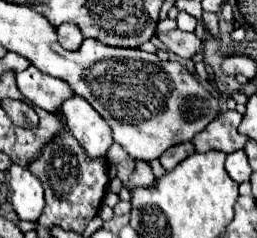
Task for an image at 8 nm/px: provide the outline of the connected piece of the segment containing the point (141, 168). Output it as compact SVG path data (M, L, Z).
M136 160L134 172L130 174L130 180L128 180L128 190L136 188L136 186L150 186L154 180L156 180L156 176L152 174L150 164L144 160Z

